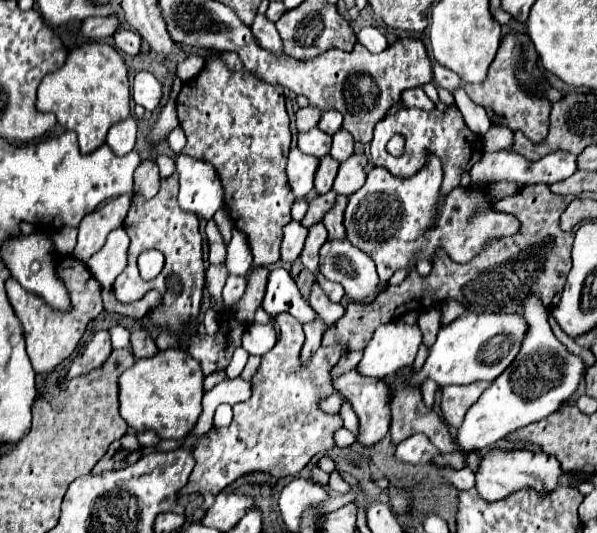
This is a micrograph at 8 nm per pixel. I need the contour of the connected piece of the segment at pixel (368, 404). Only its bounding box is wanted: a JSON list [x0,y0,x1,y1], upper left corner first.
[334,370,390,446]

